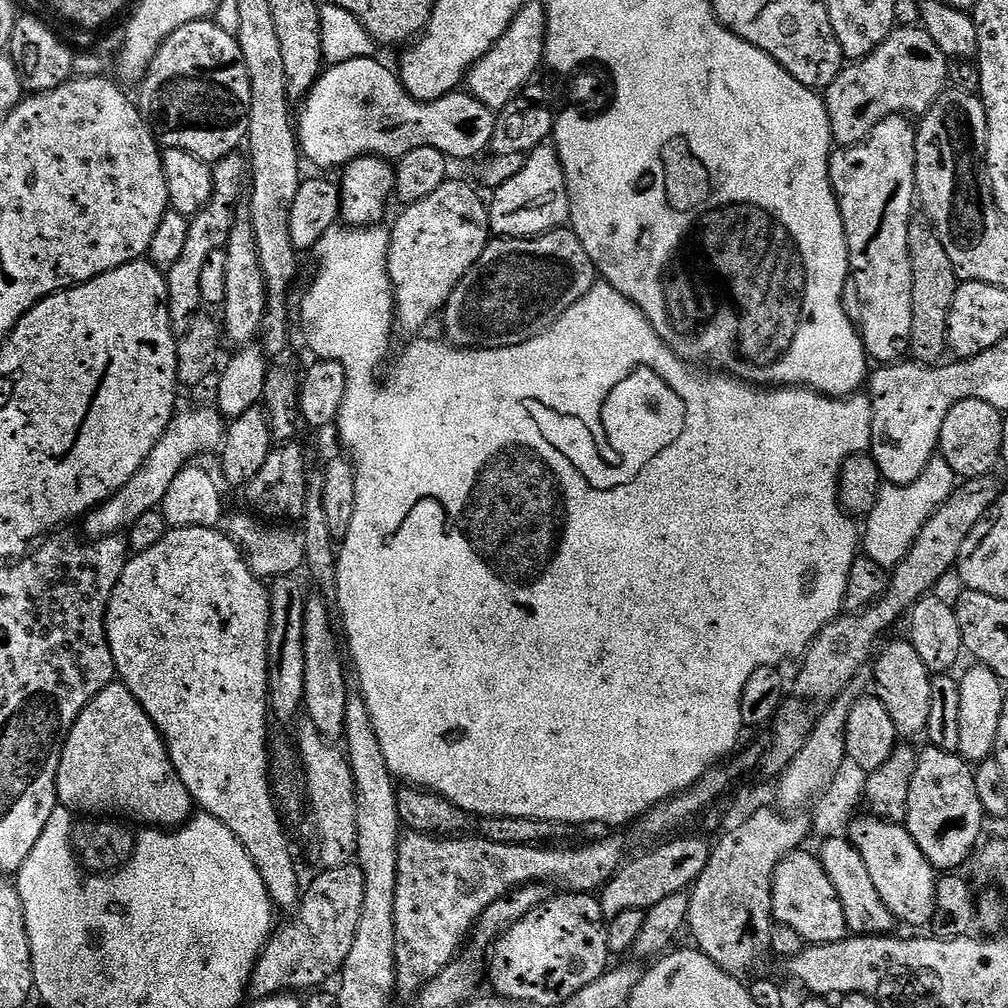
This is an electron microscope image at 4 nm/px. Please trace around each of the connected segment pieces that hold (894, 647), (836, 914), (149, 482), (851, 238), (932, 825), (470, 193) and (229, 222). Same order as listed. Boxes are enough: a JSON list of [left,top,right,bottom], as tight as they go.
[[875,640,933,737],[772,851,849,945],[82,408,226,542],[828,115,918,366],[906,746,986,874],[388,178,490,332],[167,154,250,337]]

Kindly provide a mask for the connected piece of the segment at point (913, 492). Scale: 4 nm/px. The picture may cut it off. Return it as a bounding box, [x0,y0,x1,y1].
[862,458,958,570]

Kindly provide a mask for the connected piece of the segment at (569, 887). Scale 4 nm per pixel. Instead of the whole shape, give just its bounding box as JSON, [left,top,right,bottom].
[394,832,624,997]

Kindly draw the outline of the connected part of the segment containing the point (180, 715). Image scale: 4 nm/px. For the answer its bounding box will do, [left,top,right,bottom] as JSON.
[106,527,302,910]

